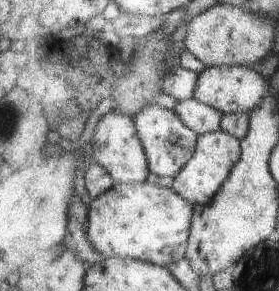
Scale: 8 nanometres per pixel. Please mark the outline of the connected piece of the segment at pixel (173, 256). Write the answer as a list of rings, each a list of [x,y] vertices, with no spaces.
[[[116,184],[111,192],[105,196],[94,199],[88,211],[89,236],[103,255],[107,257],[119,257],[148,262],[163,268],[169,268],[179,264],[187,254],[190,238],[194,225],[196,206],[191,205],[182,194],[175,192],[173,188],[143,184]]]

